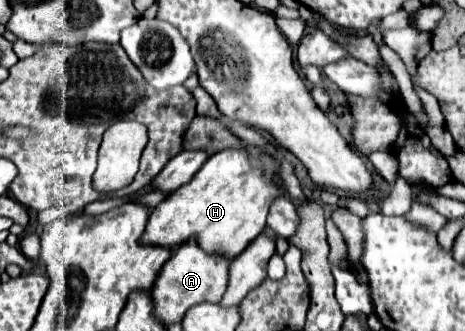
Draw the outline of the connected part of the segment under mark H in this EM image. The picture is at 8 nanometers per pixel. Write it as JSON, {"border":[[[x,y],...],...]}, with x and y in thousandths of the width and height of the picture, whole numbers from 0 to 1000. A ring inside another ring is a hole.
{"border":[[[477,453],[443,483],[417,538],[387,562],[374,586],[357,592],[323,647],[323,671],[301,719],[310,743],[383,749],[391,731],[422,725],[447,767],[477,767],[508,779],[572,683],[576,628],[589,598],[606,592],[602,568],[585,550],[598,526],[598,495],[581,471],[559,471],[563,502],[538,495],[542,465],[529,453]]]}

